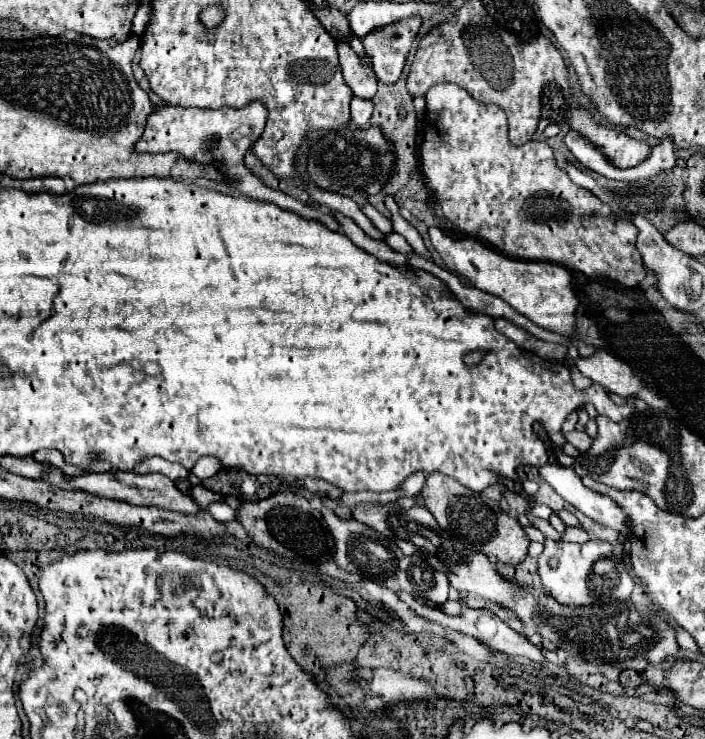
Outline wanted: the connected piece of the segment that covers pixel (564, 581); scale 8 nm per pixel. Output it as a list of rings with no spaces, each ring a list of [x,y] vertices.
[[[545,540],[545,550],[539,556],[537,572],[543,588],[563,606],[593,606],[605,604],[605,600],[627,602],[635,588],[621,556],[617,556],[615,548],[603,540],[589,540],[587,544]]]

